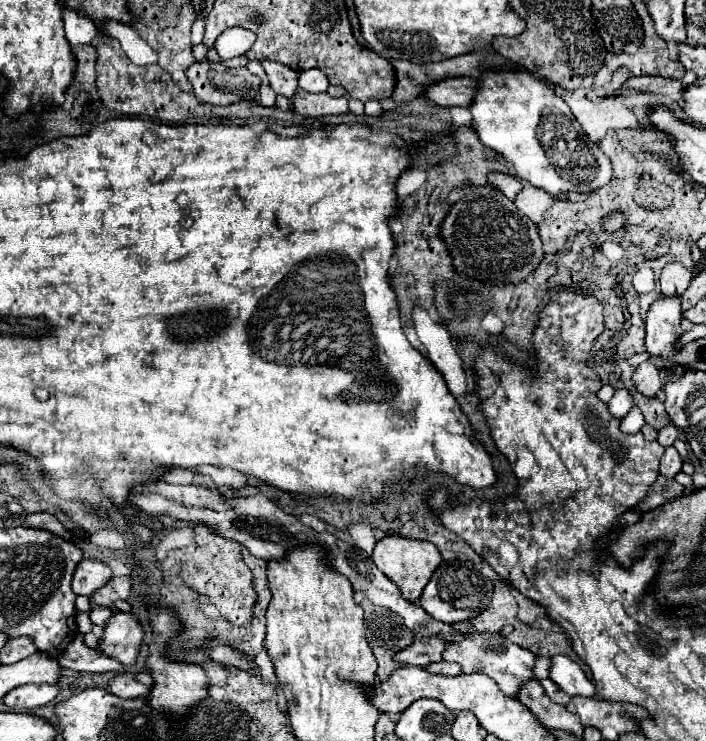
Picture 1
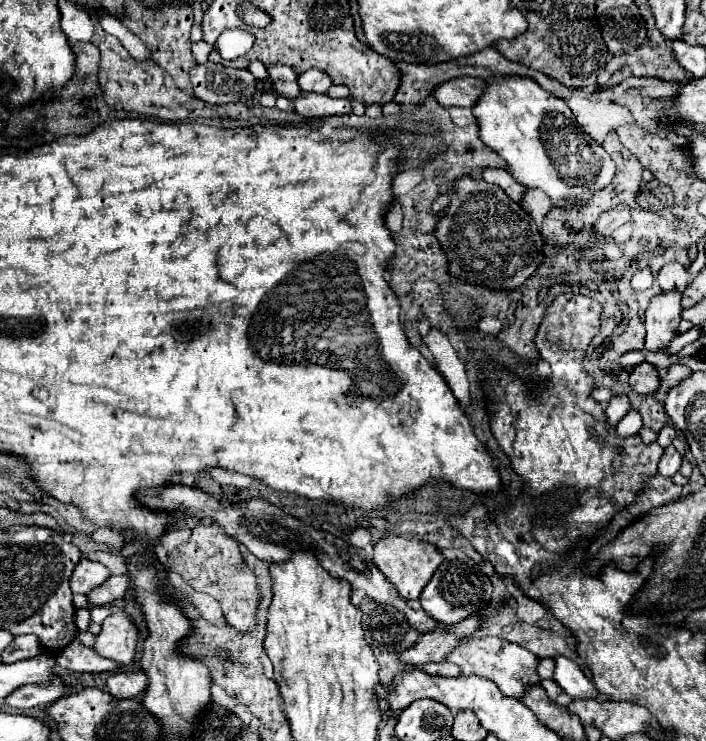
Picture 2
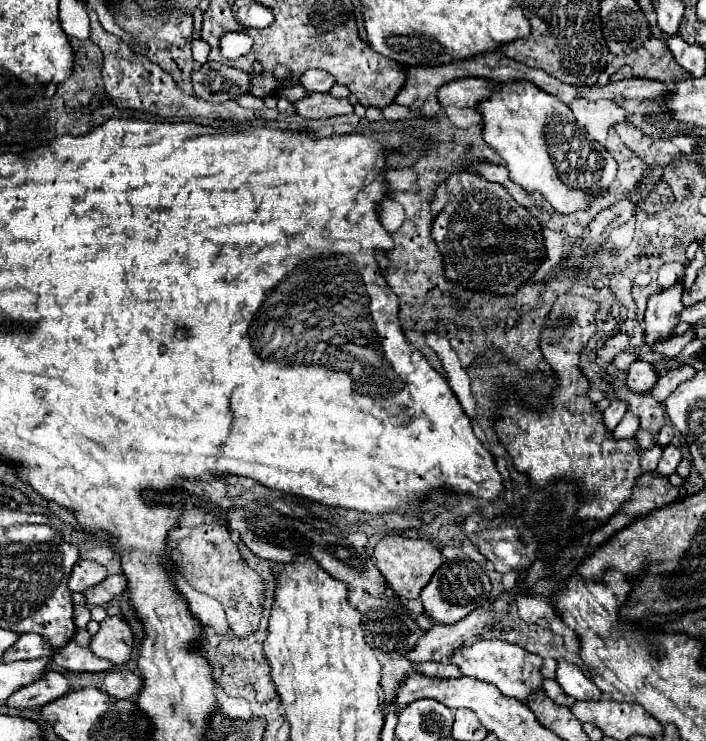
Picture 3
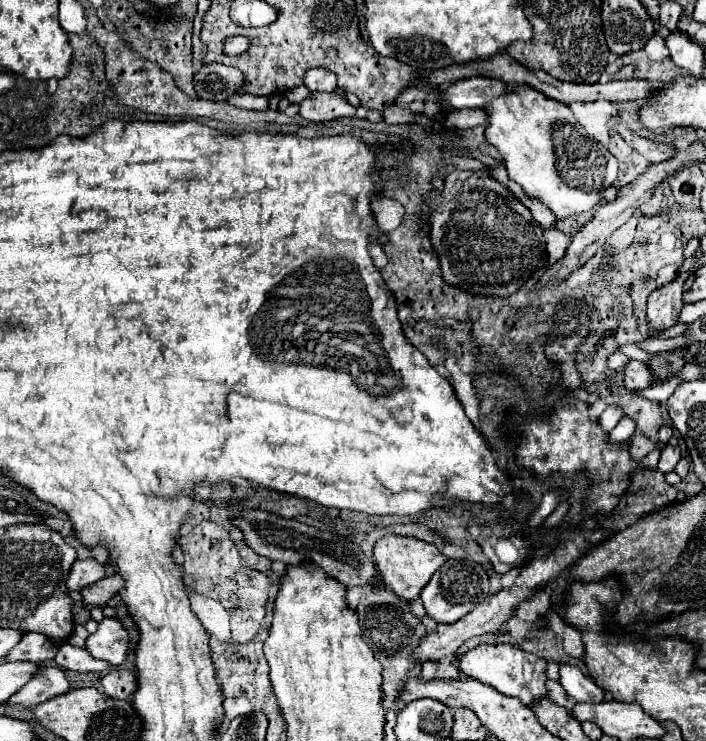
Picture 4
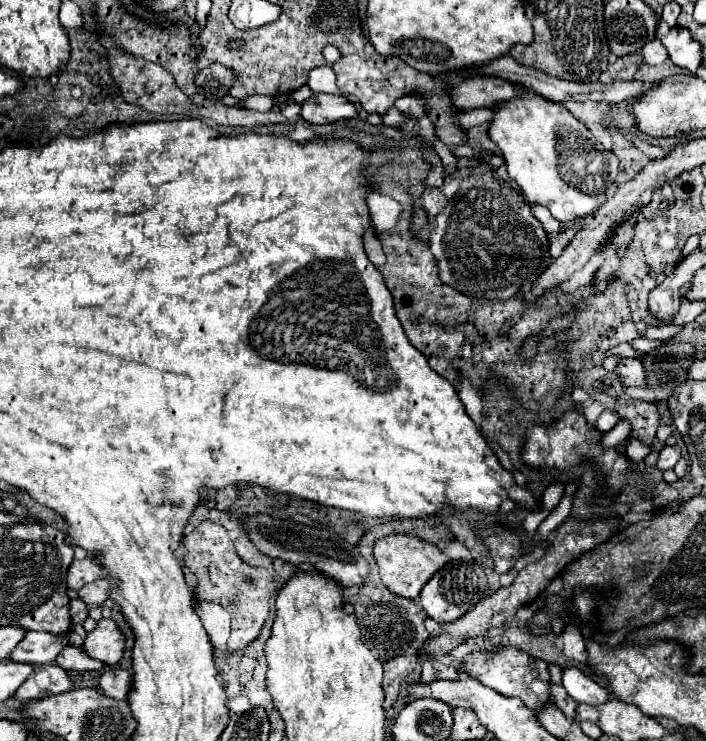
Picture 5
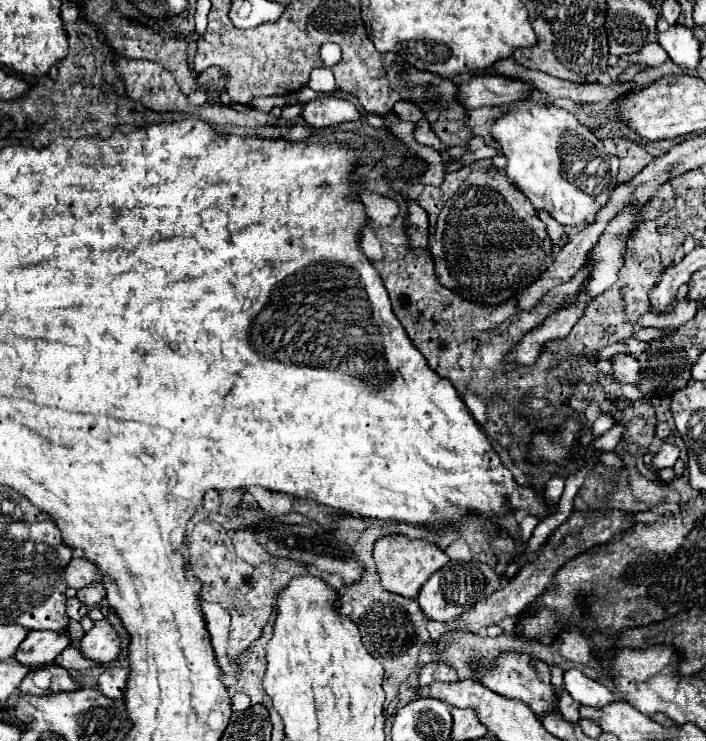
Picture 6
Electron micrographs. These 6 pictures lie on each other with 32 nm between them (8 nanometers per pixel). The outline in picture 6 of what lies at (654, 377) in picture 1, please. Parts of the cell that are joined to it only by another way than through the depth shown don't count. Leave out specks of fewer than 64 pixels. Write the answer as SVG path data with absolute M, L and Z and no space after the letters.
M624 354L612 356L612 374L620 384L634 384L634 386L640 384L642 376L638 360L634 356L624 356Z

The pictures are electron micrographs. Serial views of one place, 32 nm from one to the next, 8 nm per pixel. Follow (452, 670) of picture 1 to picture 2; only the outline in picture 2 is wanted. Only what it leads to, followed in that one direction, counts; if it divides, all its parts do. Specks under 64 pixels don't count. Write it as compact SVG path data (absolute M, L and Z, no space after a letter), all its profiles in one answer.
M430 662L430 664L424 664L422 670L428 672L428 674L432 674L432 676L460 676L462 674L460 666L450 664L450 662L438 662L438 664Z

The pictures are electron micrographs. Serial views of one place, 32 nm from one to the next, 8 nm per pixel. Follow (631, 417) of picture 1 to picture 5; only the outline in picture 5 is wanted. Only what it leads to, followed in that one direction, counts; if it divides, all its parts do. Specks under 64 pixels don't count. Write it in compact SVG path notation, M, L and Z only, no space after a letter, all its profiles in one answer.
M620 420L610 432L606 432L604 434L604 438L602 438L602 444L606 446L606 448L612 448L612 446L618 446L618 444L622 444L622 442L626 442L628 440L628 436L630 436L630 424L628 424L628 420Z

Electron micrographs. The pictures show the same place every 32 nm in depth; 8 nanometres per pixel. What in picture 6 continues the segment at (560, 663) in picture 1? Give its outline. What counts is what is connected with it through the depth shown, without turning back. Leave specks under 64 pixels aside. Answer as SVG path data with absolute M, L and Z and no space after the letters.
M570 668L564 672L564 688L578 704L586 704L592 708L602 708L604 704L614 702L614 694L606 686L584 676L578 668Z

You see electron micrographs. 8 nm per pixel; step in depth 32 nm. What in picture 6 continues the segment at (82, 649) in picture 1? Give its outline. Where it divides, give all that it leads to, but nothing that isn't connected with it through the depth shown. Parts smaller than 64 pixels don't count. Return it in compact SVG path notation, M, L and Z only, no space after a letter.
M74 646L64 648L64 650L58 654L58 658L54 660L54 664L62 666L62 668L66 668L66 670L86 670L86 668L96 668L96 666L100 666L98 662L88 660L88 658L86 658L78 648L74 648Z

